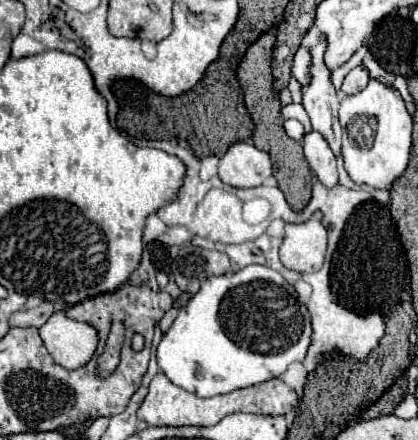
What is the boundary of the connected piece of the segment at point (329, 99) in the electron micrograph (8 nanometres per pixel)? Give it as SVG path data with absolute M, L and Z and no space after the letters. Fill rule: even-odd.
M316 44L310 48L312 52L312 82L308 88L304 88L304 100L302 106L310 116L312 128L324 136L334 156L340 156L340 136L342 126L338 120L338 108L340 100L336 90L332 88L332 82L328 80L328 68L322 60L326 44Z

